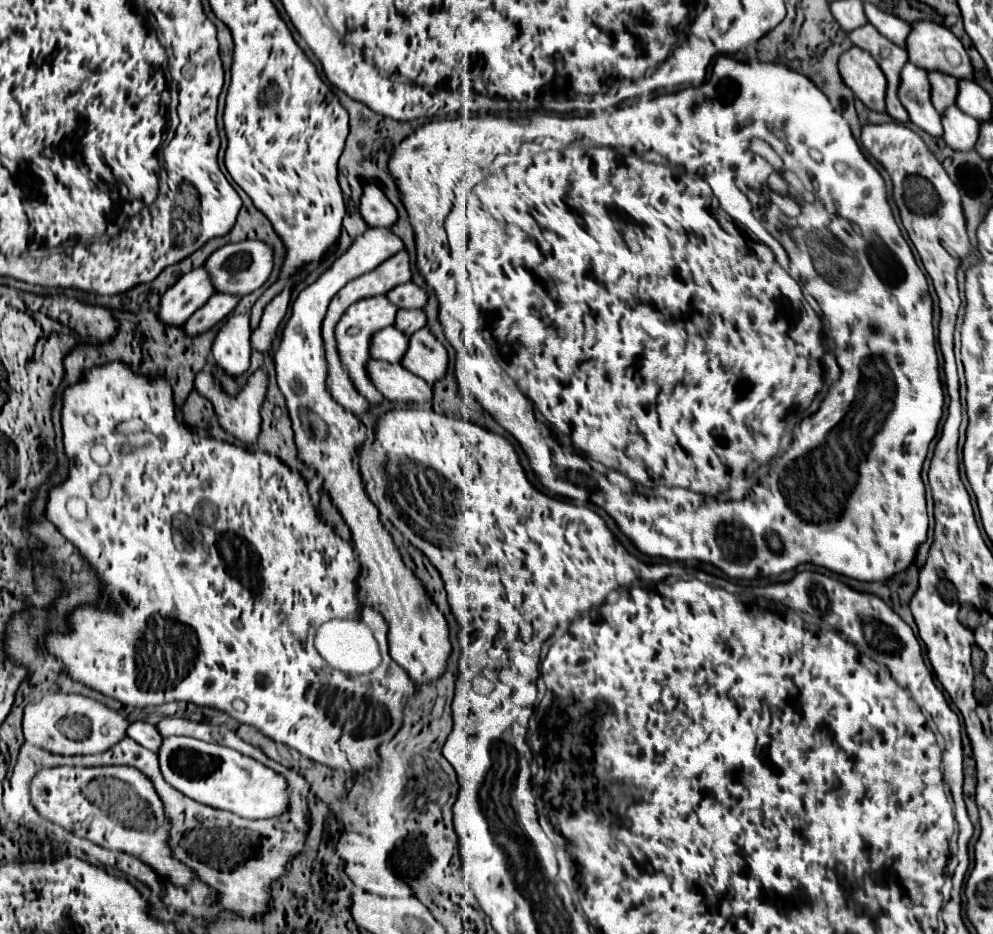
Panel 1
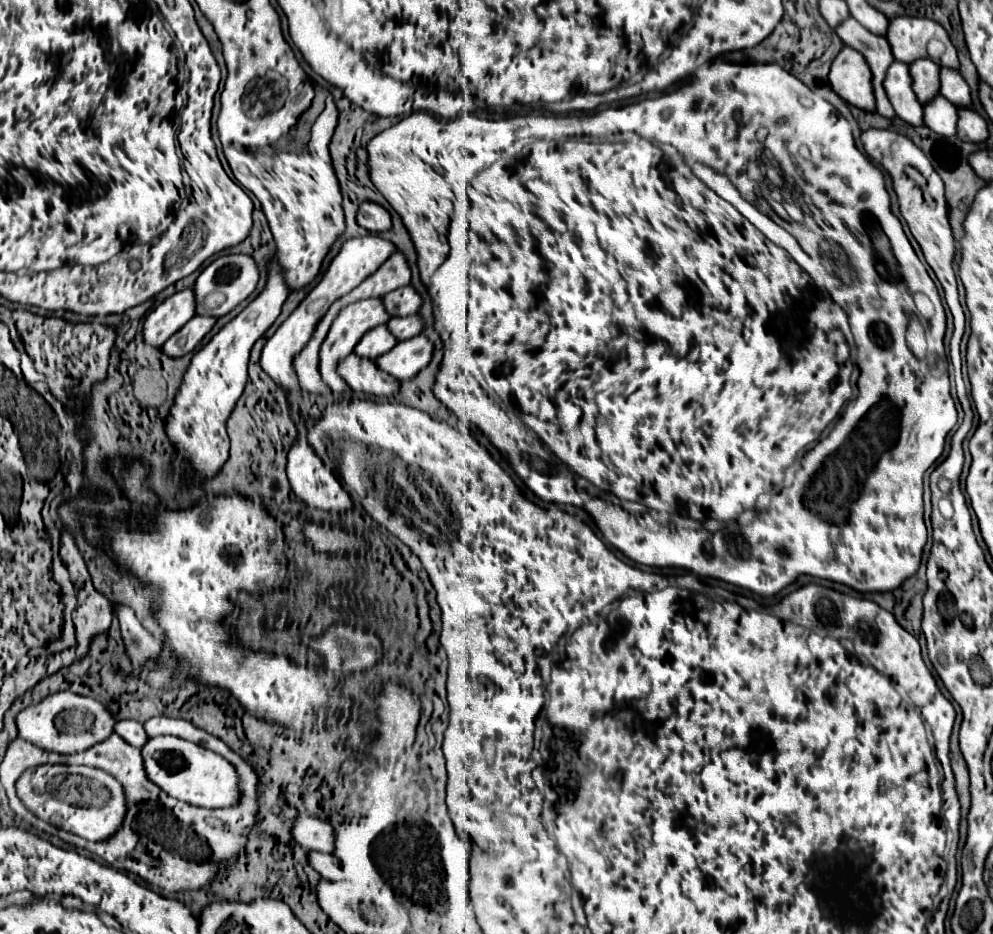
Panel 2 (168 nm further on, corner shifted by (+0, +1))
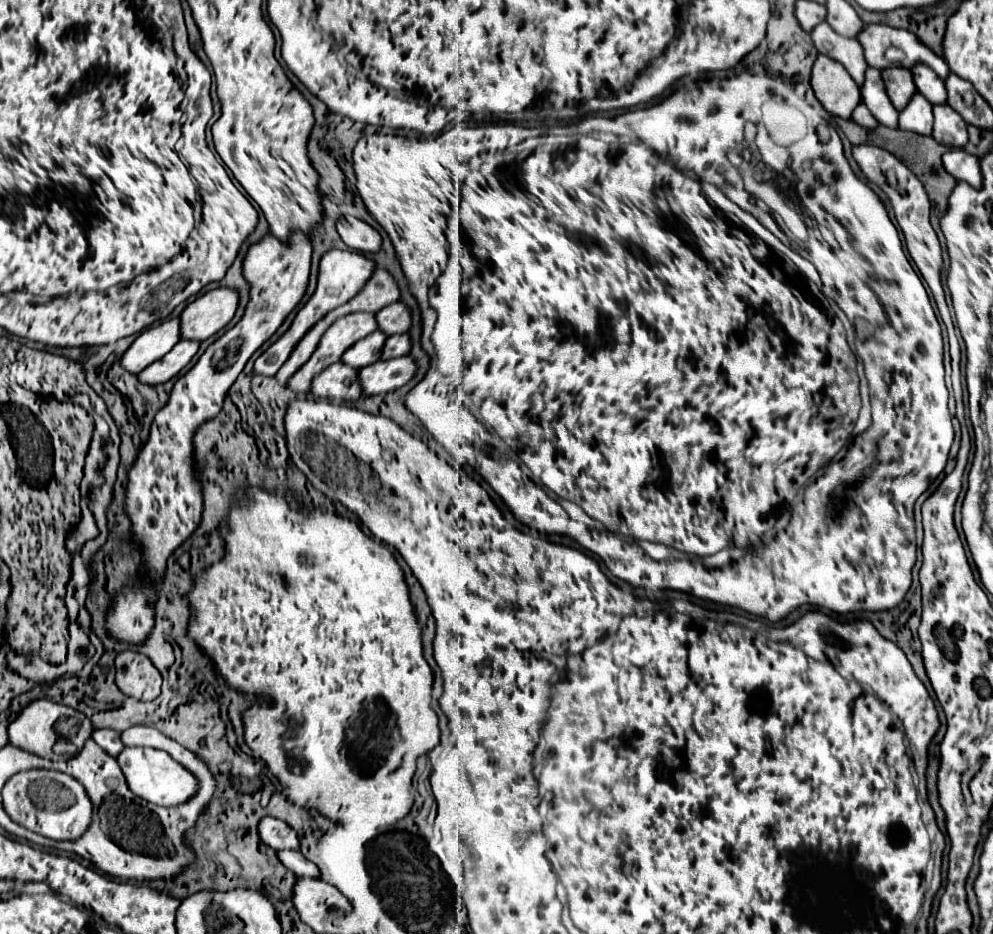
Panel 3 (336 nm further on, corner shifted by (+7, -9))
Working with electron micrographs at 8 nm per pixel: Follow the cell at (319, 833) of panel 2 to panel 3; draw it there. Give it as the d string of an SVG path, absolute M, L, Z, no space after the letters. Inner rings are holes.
M263 817L259 823L259 837L263 843L273 847L275 851L281 849L295 849L299 851L297 831L291 831L291 827L275 817Z

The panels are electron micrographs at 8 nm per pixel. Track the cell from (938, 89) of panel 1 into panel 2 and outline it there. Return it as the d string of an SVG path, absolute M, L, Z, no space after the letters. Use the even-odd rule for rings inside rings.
M918 59L908 65L910 77L912 77L912 91L920 103L930 101L938 95L940 83L938 83L938 71L940 67L932 59Z

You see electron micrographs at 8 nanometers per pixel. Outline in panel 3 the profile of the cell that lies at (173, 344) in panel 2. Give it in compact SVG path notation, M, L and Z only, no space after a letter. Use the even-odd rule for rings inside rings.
M181 339L165 357L161 357L159 361L145 367L139 373L139 381L151 383L151 385L159 385L159 383L169 381L191 361L191 357L197 353L197 349L199 349L197 341Z

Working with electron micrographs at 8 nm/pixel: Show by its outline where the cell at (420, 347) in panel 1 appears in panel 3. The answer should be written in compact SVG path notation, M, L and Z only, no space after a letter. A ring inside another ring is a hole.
M403 355L401 359L387 359L377 361L359 369L359 379L365 395L379 395L389 393L413 379L417 365L411 355Z

